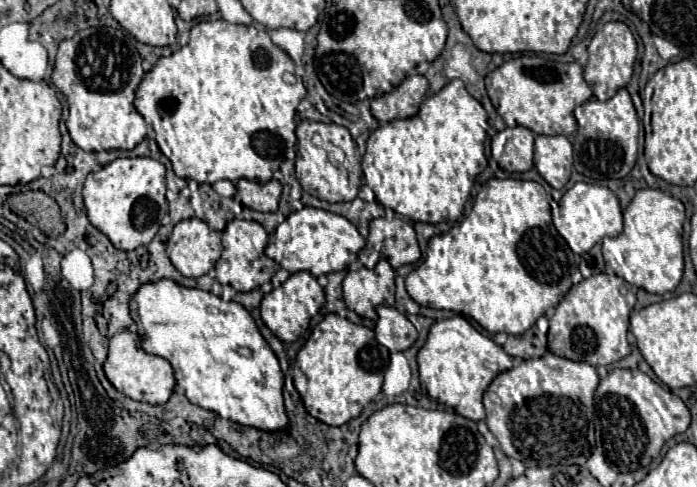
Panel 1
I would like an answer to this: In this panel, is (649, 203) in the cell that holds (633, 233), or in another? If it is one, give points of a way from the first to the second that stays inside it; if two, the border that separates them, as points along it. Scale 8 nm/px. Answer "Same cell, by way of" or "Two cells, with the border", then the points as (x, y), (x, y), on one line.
Same cell, by way of (628, 217)

